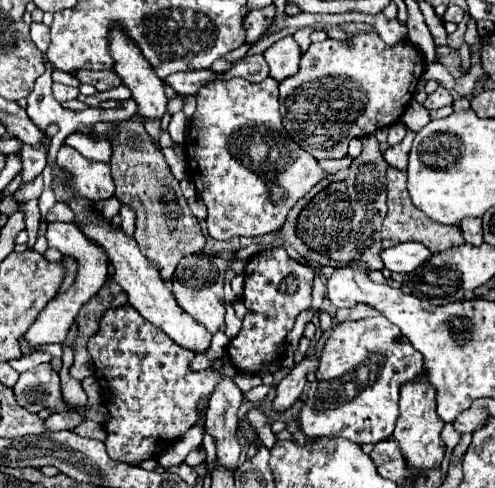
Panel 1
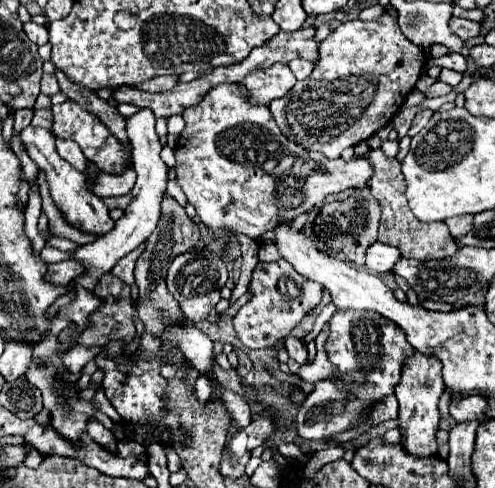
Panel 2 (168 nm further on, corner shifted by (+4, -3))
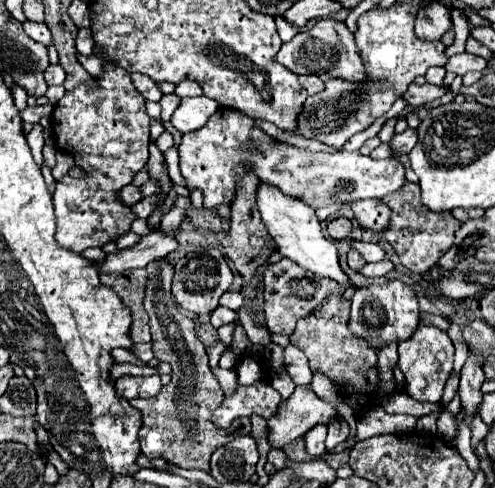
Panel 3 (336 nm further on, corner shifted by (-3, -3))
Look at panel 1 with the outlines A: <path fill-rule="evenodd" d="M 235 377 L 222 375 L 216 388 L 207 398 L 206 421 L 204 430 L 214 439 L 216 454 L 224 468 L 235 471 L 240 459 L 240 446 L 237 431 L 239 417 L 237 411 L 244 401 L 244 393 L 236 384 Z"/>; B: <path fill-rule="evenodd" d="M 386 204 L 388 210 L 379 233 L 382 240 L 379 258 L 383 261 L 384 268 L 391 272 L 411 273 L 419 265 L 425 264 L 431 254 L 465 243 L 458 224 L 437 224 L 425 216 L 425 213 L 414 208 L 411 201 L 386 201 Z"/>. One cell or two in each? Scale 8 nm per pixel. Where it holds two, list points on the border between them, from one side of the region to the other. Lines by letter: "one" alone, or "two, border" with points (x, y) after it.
A: one
B: two, border (382, 248), (398, 242), (413, 241), (419, 242), (431, 253)

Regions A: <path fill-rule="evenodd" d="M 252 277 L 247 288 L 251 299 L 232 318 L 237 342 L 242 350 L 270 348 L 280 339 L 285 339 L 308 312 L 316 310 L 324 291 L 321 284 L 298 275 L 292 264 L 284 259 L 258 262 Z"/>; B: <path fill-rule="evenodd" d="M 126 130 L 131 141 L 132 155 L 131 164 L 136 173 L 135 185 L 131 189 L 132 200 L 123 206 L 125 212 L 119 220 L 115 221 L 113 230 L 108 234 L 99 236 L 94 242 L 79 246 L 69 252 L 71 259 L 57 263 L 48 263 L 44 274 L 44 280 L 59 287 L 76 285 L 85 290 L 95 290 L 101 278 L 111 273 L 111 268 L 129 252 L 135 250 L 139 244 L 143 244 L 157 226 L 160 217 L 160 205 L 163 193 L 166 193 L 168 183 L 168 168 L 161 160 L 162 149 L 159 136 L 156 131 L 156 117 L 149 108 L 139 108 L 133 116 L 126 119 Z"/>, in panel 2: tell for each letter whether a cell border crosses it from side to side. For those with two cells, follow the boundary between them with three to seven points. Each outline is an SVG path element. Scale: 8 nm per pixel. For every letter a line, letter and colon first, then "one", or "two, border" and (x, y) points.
A: one
B: two, border (71, 259), (76, 260), (83, 270), (69, 283), (70, 285)

